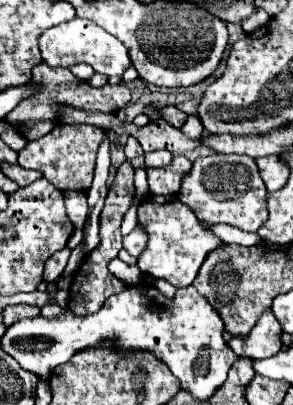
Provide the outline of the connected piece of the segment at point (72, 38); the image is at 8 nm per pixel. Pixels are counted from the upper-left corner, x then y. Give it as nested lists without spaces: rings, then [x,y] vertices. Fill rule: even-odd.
[[[73,18],[65,24],[53,26],[49,28],[41,38],[39,38],[39,48],[41,48],[41,56],[49,66],[65,66],[71,68],[75,64],[89,64],[93,66],[95,72],[105,74],[105,76],[121,76],[125,72],[125,68],[131,66],[127,48],[111,34],[107,34],[103,28],[99,28],[97,24],[93,24],[91,20],[83,20],[83,18]]]

